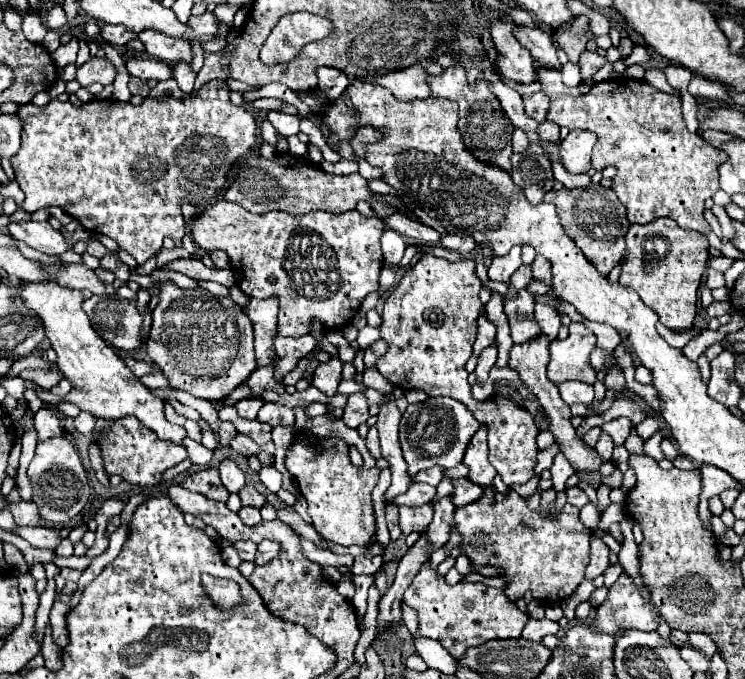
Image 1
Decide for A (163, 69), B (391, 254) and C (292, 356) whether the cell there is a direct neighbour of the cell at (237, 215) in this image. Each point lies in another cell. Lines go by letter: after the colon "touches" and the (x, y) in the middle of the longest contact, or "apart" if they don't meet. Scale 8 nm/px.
A: apart
B: touches (381, 247)
C: touches (293, 337)

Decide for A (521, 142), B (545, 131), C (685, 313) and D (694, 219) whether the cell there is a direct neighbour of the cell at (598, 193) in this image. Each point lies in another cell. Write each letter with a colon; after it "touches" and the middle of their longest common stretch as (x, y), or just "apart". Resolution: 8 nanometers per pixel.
A: apart
B: apart
C: touches (625, 241)
D: touches (621, 203)

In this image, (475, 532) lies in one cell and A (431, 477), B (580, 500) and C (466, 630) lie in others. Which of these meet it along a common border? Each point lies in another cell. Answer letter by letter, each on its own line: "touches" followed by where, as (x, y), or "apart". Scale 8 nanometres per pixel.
A: apart
B: touches (573, 505)
C: touches (508, 596)

